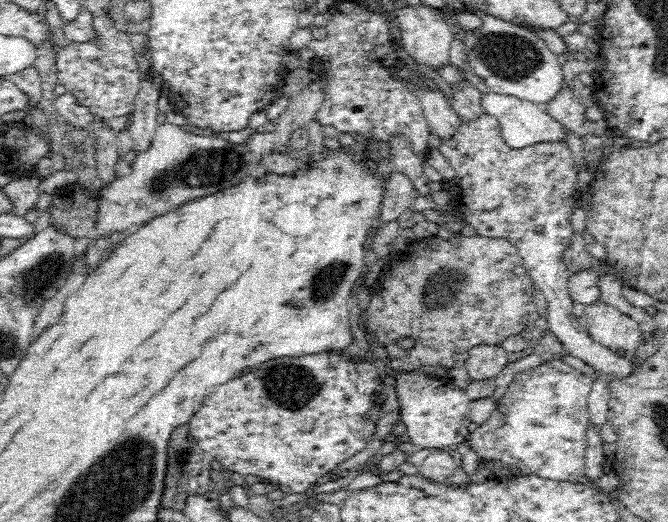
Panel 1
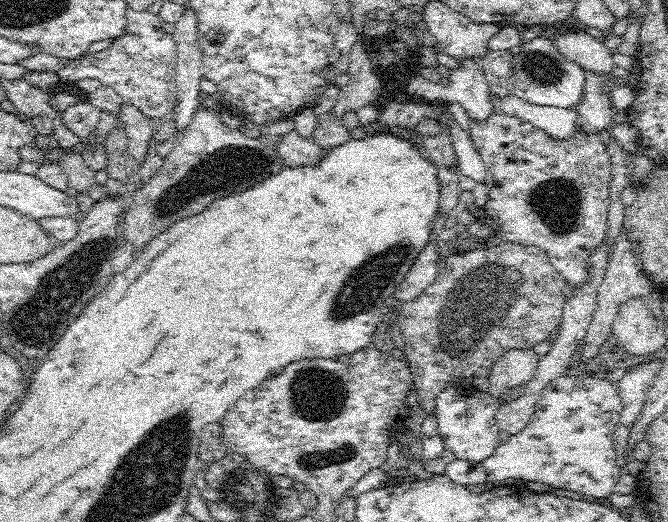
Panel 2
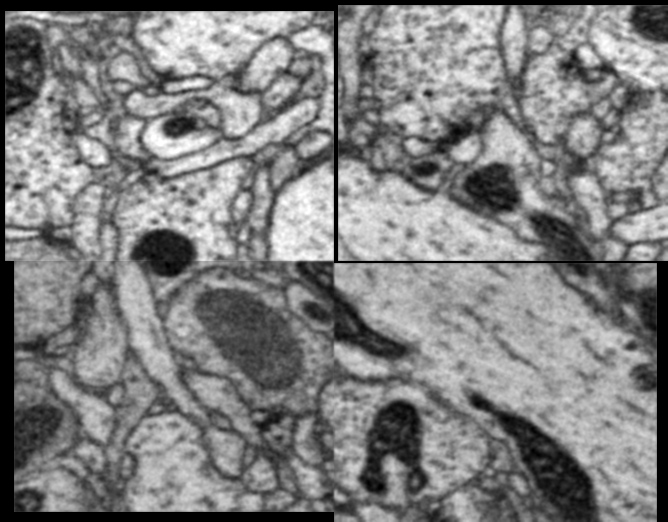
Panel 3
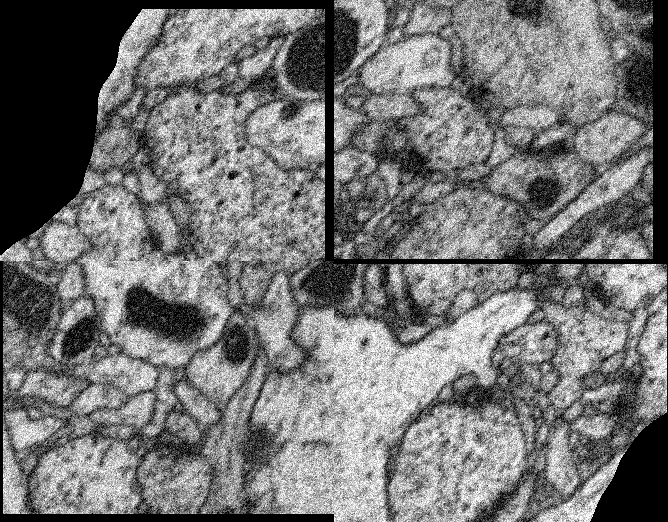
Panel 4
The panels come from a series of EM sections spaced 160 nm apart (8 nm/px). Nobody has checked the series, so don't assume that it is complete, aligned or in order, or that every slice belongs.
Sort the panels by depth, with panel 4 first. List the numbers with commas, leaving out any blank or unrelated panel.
4, 1, 2, 3

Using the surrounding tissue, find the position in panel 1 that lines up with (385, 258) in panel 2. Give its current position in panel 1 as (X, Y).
(366, 256)

